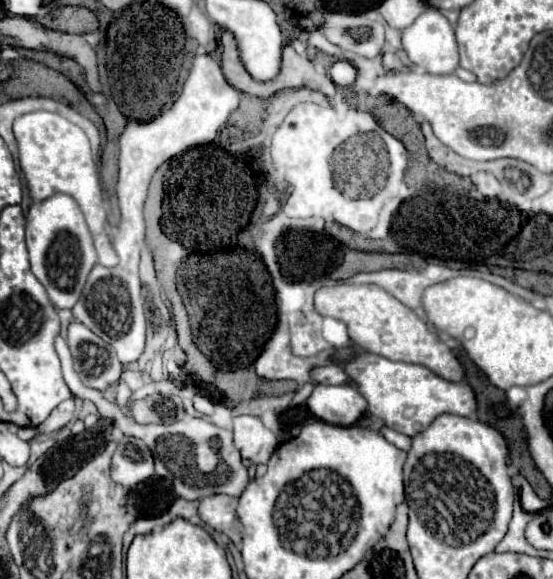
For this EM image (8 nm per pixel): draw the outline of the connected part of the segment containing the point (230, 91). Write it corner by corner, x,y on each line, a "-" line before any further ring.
197,55
193,61
193,69
185,81
182,93
179,99
175,101
175,105
165,111
163,115
147,121
147,123
137,123
137,121
129,121
121,139
119,139
119,179
117,179
117,199
119,199
119,209
121,209
121,223
119,223
119,231
113,237
113,247
119,255
119,265
113,269
95,265
95,269
89,273
87,285
83,289
81,299
77,301
77,305
71,309
75,321
87,325
95,335
103,337
103,341
107,341
119,361
123,365
133,363
139,359
139,355
145,349
145,329
147,329
147,321
145,321
145,309
143,309
143,295
141,295
141,283
139,283
139,253
145,245
145,221
143,221
143,203
147,197
147,187
149,181
153,177
153,173
171,157
197,147
197,145
207,145
211,141
215,141
219,137
219,133
227,127
227,119
229,115
239,107
239,91
229,85
221,73
219,79
219,65
211,55

